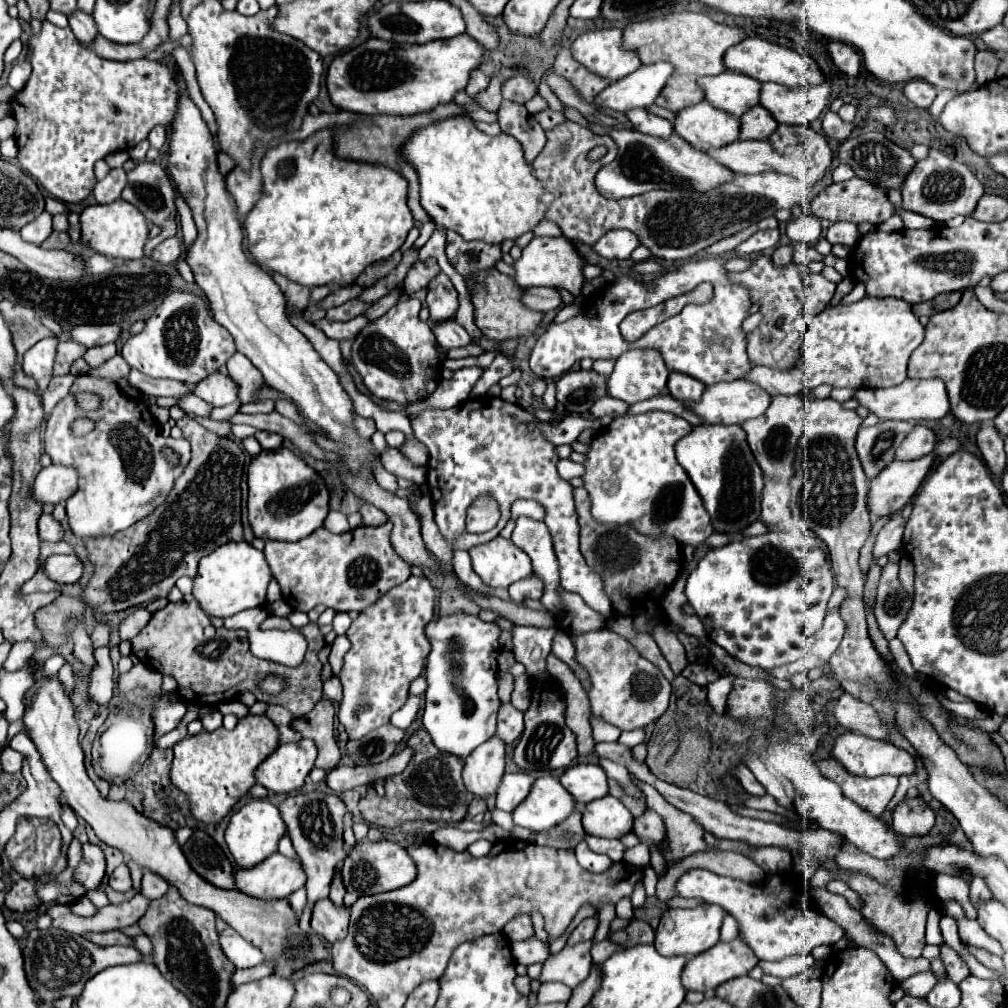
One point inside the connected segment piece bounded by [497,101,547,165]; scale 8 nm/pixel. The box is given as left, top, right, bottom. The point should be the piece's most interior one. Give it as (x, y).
(514, 120)

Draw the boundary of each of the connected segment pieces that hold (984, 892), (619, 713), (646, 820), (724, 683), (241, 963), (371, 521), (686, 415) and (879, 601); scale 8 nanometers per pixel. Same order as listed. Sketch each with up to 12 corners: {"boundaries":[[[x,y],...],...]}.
{"boundaries":[[[983,877],[971,881],[971,903],[989,899],[991,891]],[[609,629],[573,635],[595,717],[621,731],[667,711],[671,683]],[[647,809],[635,819],[633,835],[657,845],[665,835],[663,819]],[[733,675],[707,685],[707,699],[717,715],[725,713]],[[223,929],[219,941],[237,969],[261,965],[263,953],[235,929]],[[361,505],[365,525],[379,527],[387,515],[373,505]],[[670,394],[631,405],[629,415],[652,410],[674,413],[694,427],[704,423]],[[899,563],[883,567],[873,607],[887,641],[897,637],[913,601]]]}

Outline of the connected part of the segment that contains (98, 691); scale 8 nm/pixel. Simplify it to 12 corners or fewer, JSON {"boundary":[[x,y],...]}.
{"boundary":[[89,673],[87,695],[107,705],[115,691],[113,673]]}

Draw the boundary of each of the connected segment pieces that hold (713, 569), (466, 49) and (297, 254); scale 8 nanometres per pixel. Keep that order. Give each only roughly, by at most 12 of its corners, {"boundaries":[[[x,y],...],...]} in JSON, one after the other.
{"boundaries":[[[819,537],[709,549],[687,603],[767,671],[799,657],[833,587]],[[469,33],[383,39],[327,71],[335,107],[417,115],[451,103],[485,49]],[[269,149],[243,221],[255,263],[351,285],[413,227],[407,181]]]}

